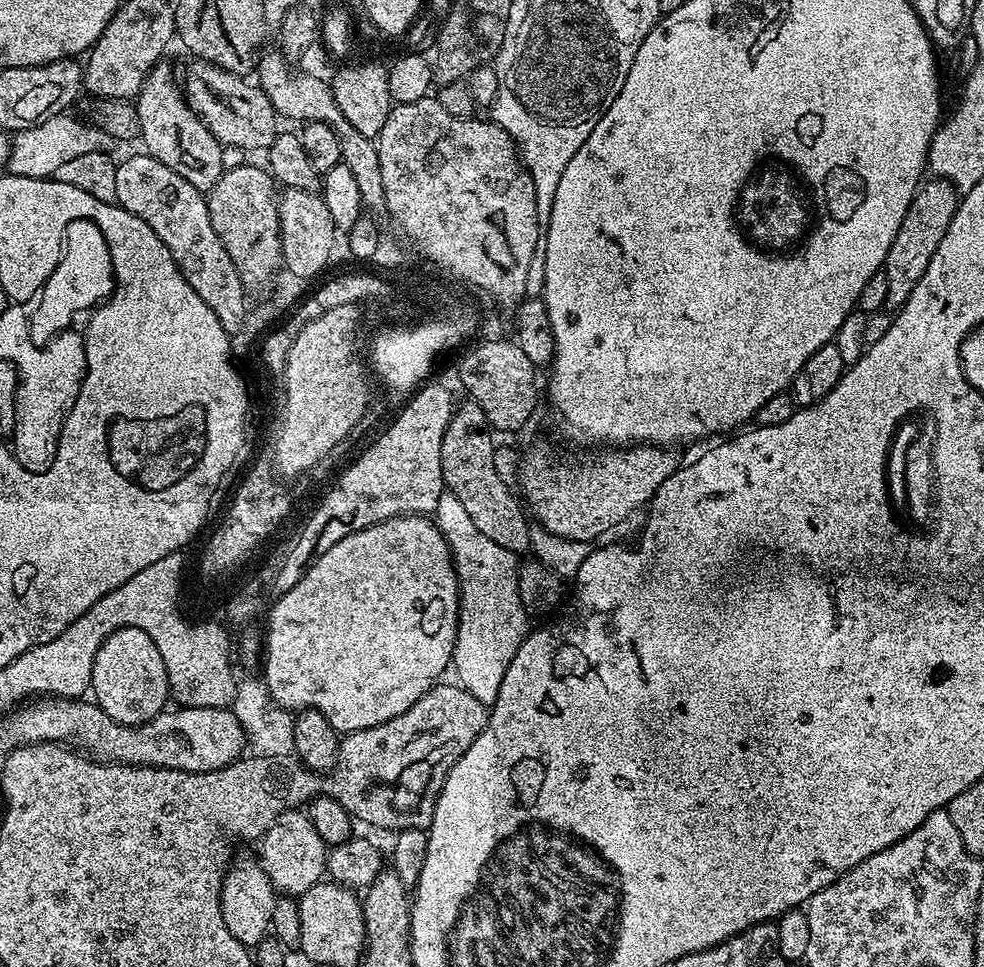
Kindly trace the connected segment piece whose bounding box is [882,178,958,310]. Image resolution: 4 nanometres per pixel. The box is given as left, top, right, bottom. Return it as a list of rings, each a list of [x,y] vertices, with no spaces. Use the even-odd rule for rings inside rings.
[[[928,178],[916,189],[916,197],[910,202],[910,210],[906,210],[906,218],[902,218],[902,226],[898,226],[898,234],[894,234],[894,242],[890,242],[890,250],[884,259],[885,309],[898,310],[906,298],[910,298],[910,290],[914,290],[914,286],[918,286],[918,278],[926,274],[926,266],[930,266],[930,258],[934,258],[938,242],[942,242],[950,227],[950,218],[954,218],[957,203],[956,187],[948,180]]]

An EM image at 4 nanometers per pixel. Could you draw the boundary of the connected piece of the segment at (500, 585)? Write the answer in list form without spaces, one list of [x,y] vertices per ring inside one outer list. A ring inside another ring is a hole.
[[[444,489],[438,498],[438,506],[435,507],[432,518],[447,540],[448,548],[452,552],[456,579],[460,584],[459,626],[456,631],[455,649],[452,651],[452,668],[454,672],[456,670],[457,683],[468,693],[473,694],[478,701],[490,706],[497,700],[497,692],[502,684],[502,678],[505,677],[506,669],[530,631],[530,617],[522,606],[517,590],[520,560],[517,553],[506,550],[504,546],[498,545],[487,538],[486,534],[482,534],[471,521],[470,514],[463,509],[462,502],[459,502],[448,489]]]

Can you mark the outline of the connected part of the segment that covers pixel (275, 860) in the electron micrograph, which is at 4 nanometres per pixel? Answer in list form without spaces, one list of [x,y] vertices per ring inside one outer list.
[[[307,811],[277,812],[280,813],[272,816],[272,825],[262,833],[258,841],[258,862],[277,893],[288,898],[299,898],[306,894],[306,890],[310,890],[310,886],[325,879],[329,845],[324,844],[322,838],[318,838],[318,830],[314,830],[314,822],[310,822]]]

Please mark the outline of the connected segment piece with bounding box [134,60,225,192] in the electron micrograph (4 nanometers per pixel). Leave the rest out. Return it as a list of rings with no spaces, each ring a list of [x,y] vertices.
[[[162,60],[152,68],[134,98],[134,103],[138,110],[140,140],[145,146],[143,149],[176,174],[181,174],[196,189],[203,192],[212,189],[225,171],[222,164],[223,144],[214,138],[213,132],[189,107],[177,75],[175,78],[167,61]]]

